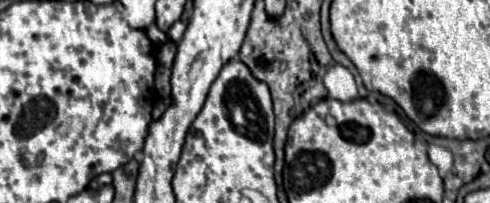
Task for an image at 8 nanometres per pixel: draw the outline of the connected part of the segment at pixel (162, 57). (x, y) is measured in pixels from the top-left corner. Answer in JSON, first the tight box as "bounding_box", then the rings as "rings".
{"bounding_box":[158,44,176,68],"rings":[[[162,44],[160,50],[158,50],[158,62],[166,68],[172,68],[172,62],[174,62],[174,56],[176,56],[176,44]]]}

